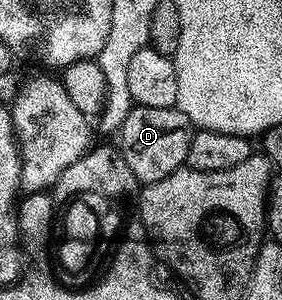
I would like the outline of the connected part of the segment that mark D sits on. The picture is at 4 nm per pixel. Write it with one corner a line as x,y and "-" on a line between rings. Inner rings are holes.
133,106
118,132
118,146
122,157
126,157
126,165
130,165
130,173
134,173
137,184
162,181
162,177
170,177
170,173
185,166
193,130
192,122
177,106
166,109

